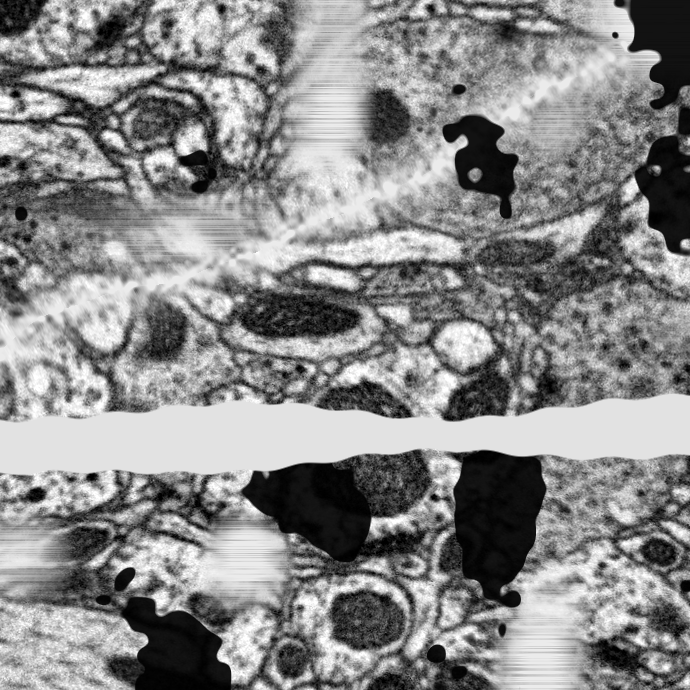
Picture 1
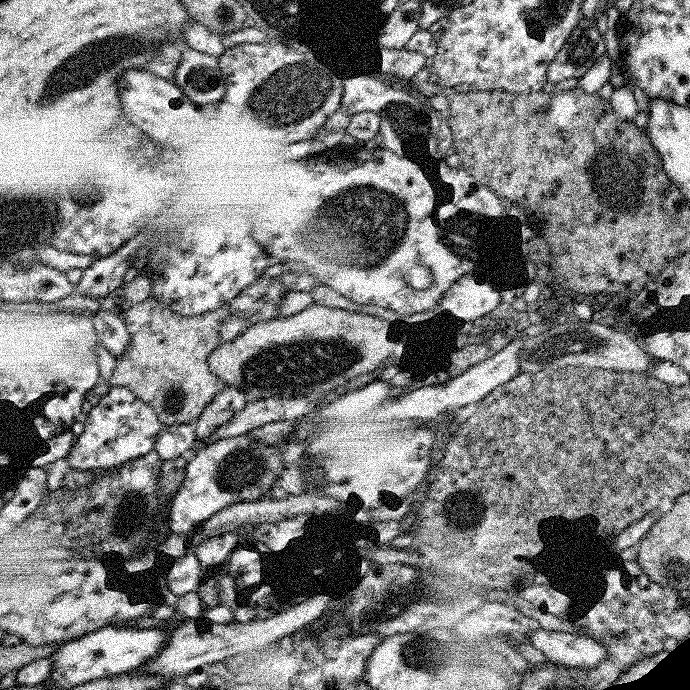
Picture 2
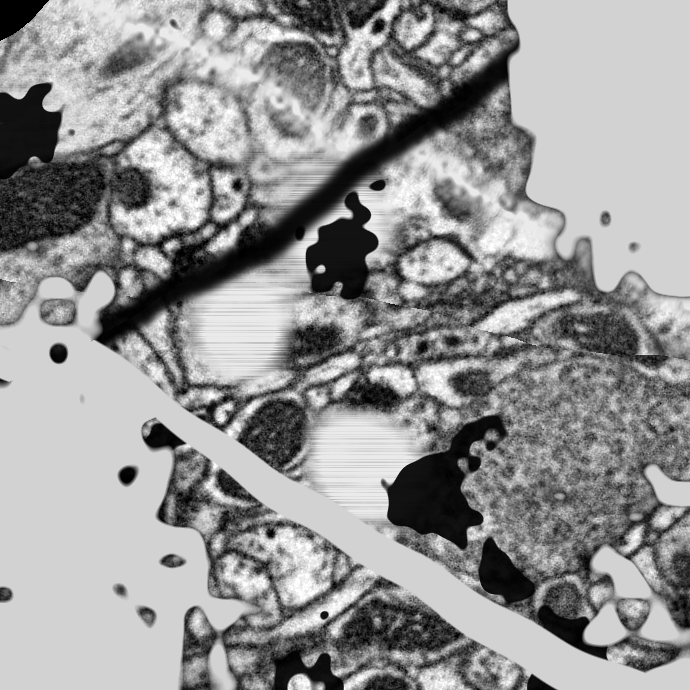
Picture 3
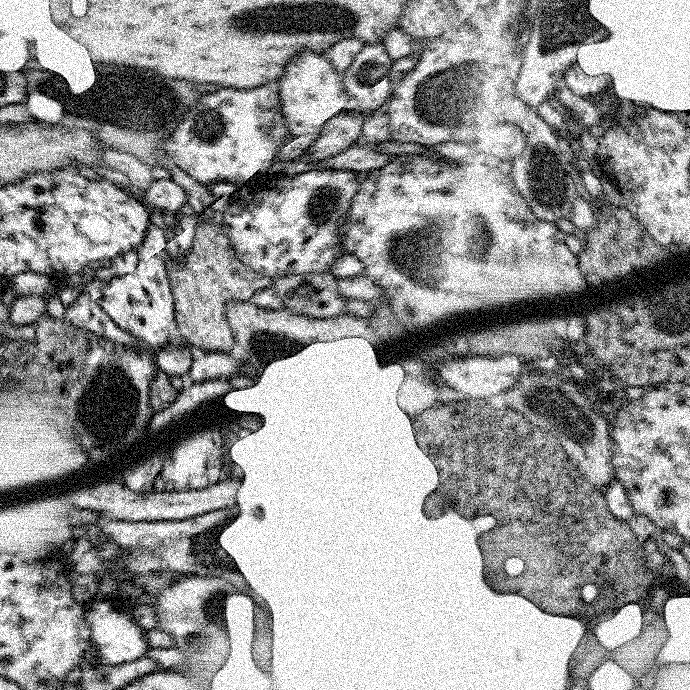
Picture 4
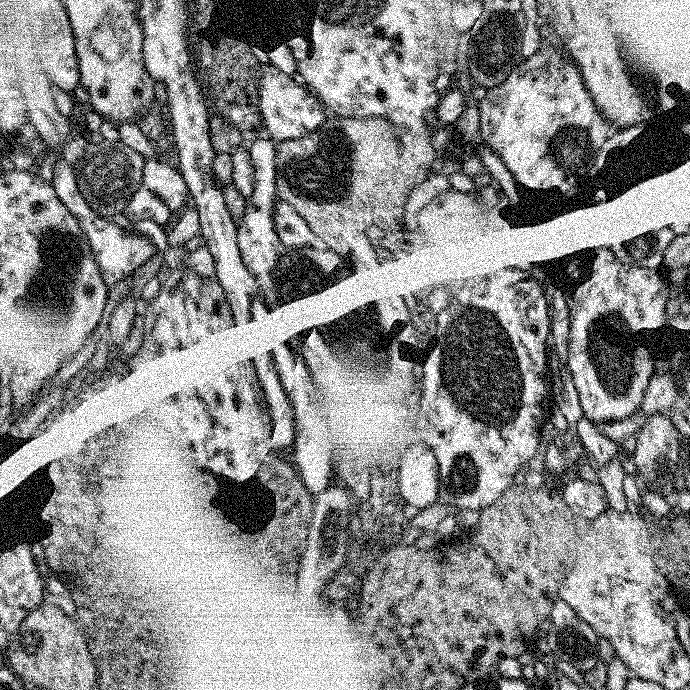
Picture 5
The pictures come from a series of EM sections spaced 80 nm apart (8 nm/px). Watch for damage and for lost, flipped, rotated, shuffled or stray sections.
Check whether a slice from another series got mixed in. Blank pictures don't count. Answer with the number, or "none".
none

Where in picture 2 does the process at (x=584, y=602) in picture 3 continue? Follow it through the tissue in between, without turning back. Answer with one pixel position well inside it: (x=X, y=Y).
(x=553, y=598)

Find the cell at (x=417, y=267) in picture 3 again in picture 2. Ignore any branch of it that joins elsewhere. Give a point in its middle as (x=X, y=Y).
(x=474, y=297)

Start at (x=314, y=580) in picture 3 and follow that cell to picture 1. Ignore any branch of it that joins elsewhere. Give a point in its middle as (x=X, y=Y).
(x=238, y=106)

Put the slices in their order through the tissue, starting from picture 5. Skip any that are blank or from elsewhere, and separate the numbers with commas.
5, 1, 2, 4, 3

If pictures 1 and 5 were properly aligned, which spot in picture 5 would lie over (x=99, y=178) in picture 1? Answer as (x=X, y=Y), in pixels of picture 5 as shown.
(x=157, y=115)

